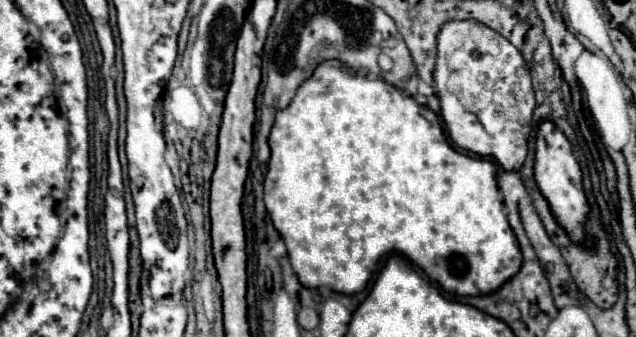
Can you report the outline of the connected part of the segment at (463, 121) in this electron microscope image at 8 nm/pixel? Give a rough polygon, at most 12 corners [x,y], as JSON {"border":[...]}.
{"border":[[475,21],[437,35],[451,141],[517,171],[535,95],[515,45]]}

